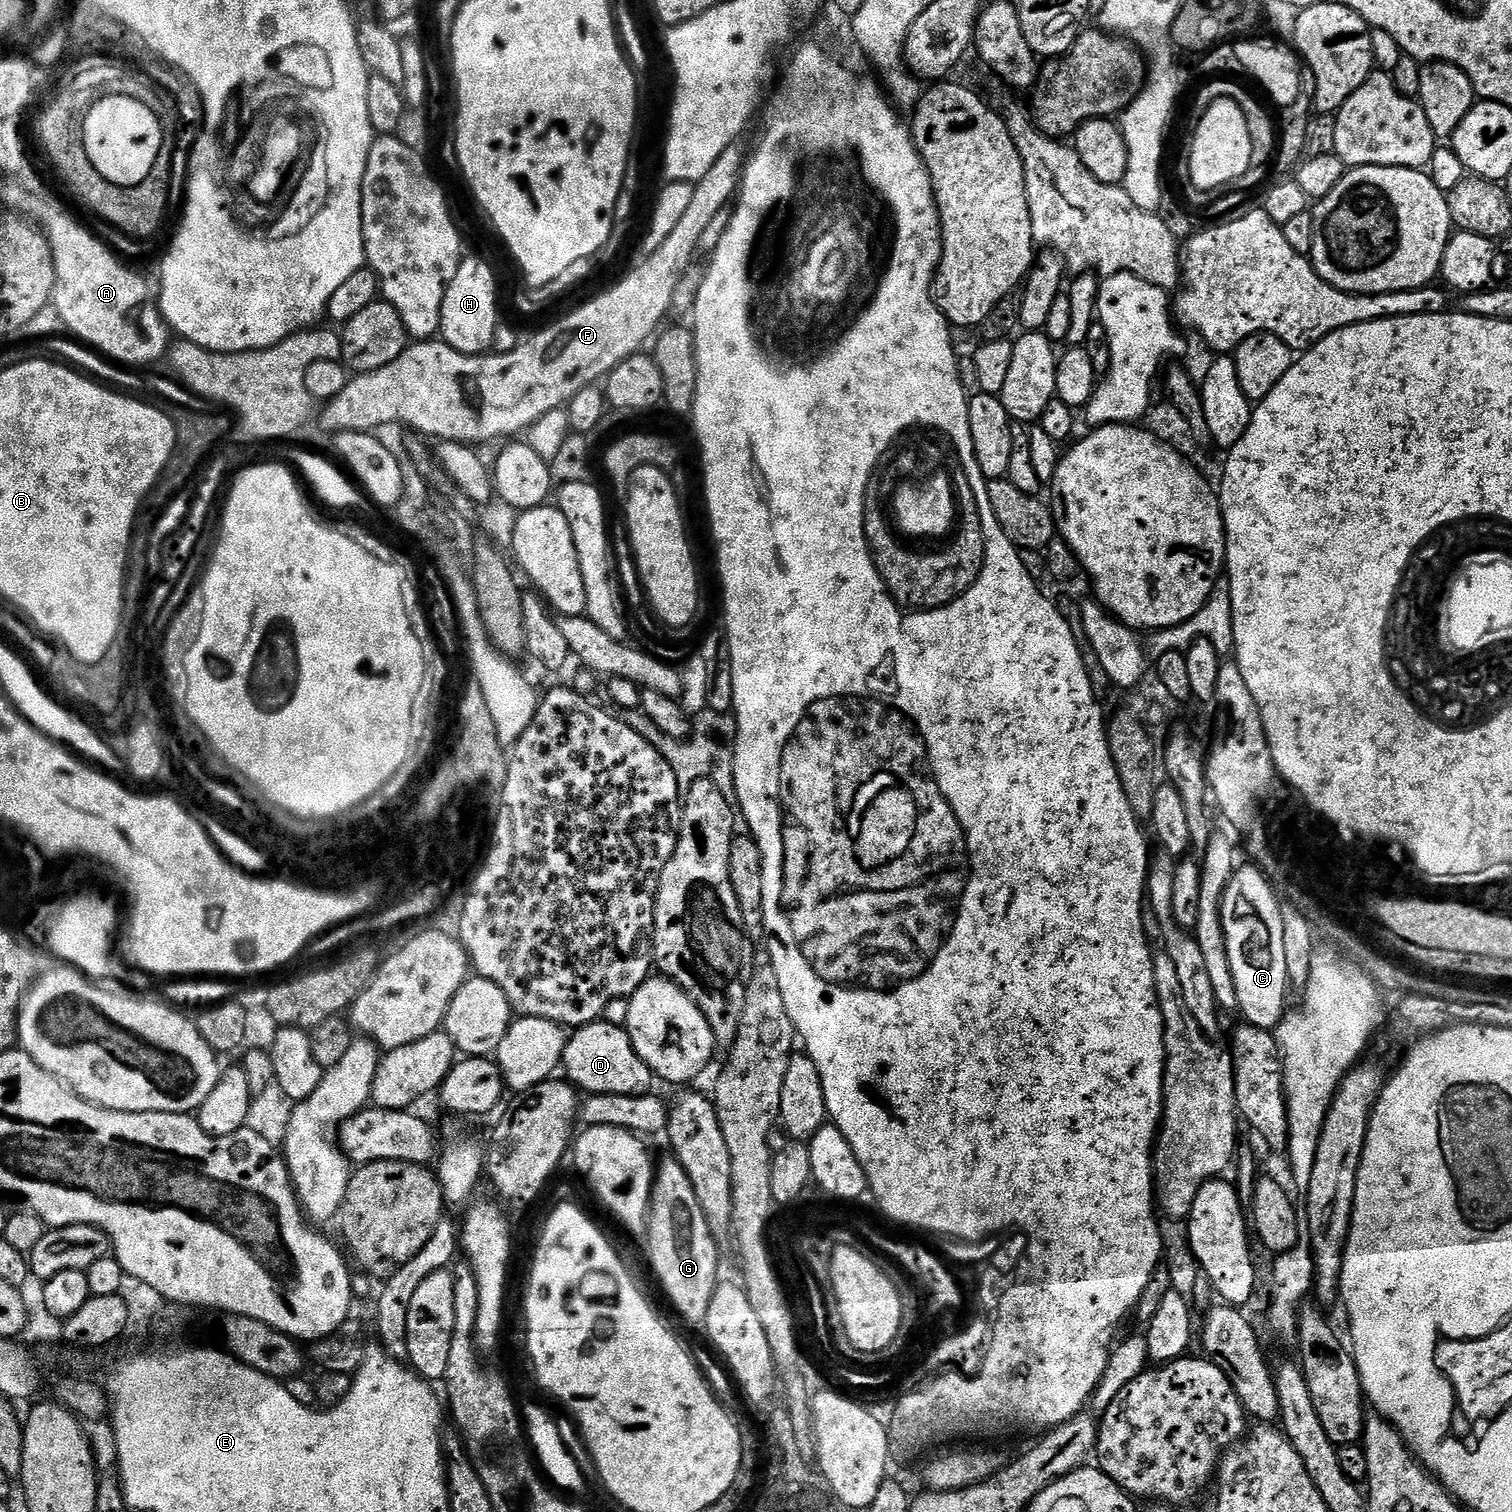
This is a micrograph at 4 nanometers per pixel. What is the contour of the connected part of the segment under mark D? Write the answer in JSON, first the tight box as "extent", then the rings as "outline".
{"extent":[562,1022,654,1096],"outline":[[[605,1022],[586,1024],[568,1036],[568,1045],[564,1047],[562,1072],[584,1094],[642,1096],[654,1083],[652,1072],[646,1062],[638,1058],[627,1031],[623,1027]]]}

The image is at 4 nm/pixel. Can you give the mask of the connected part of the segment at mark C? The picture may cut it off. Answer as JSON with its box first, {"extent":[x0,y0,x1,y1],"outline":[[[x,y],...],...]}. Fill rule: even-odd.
{"extent":[1220,866,1290,1030],"outline":[[[1243,866],[1237,867],[1232,876],[1232,880],[1228,884],[1228,888],[1224,892],[1223,905],[1220,910],[1221,922],[1223,922],[1225,932],[1225,944],[1226,954],[1229,958],[1230,970],[1233,972],[1234,986],[1237,990],[1237,1002],[1239,1004],[1239,1015],[1244,1015],[1243,1019],[1247,1023],[1258,1026],[1259,1028],[1267,1028],[1269,1030],[1275,1029],[1276,1025],[1280,1023],[1280,1019],[1284,1017],[1286,1011],[1286,1005],[1284,1005],[1284,999],[1288,996],[1288,976],[1290,976],[1290,970],[1286,966],[1285,955],[1285,943],[1283,942],[1283,924],[1282,924],[1282,910],[1280,909],[1281,897],[1276,897],[1276,892],[1272,889],[1274,886],[1273,881],[1268,878],[1256,866],[1249,866],[1250,868],[1243,868]]]}

